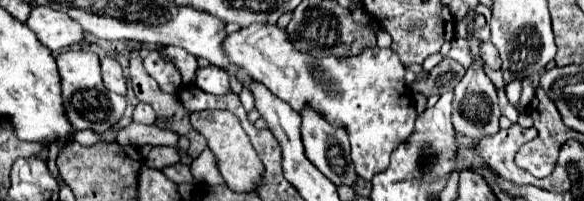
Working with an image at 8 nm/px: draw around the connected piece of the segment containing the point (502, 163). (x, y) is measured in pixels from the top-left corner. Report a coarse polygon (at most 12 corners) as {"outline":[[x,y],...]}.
{"outline":[[523,127],[499,129],[479,141],[483,159],[501,177],[525,185],[525,169],[513,161]]}

